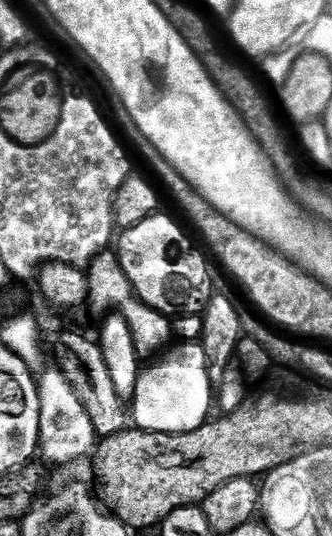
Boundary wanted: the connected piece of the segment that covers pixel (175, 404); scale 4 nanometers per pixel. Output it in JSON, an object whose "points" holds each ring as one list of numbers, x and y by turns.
{"points":[[182,343,177,347,179,349,171,348,161,359,155,360,151,369,143,368,138,374,132,421,139,429,150,433,187,433,206,424,211,416,212,392,205,351,198,343]]}

